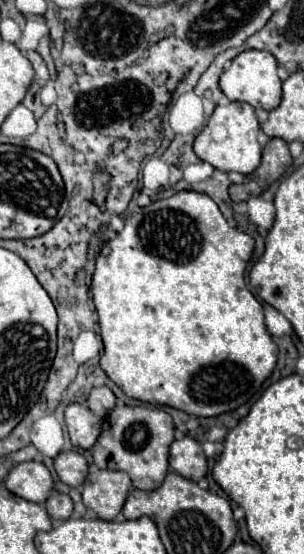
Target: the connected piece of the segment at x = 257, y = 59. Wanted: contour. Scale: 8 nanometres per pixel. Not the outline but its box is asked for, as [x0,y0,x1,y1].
[219,49,281,111]

